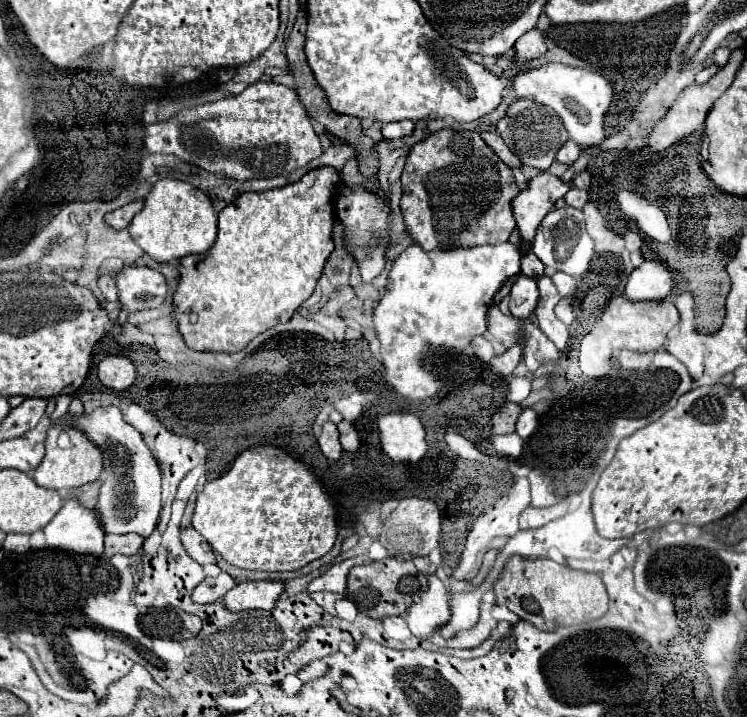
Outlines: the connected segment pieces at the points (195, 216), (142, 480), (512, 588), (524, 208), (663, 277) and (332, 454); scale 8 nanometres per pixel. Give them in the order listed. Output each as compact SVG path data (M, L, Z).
M160 179L146 197L144 209L130 223L132 239L156 261L170 263L192 253L206 253L216 243L218 215L212 211L212 203L204 199L204 193L184 181Z
M118 407L96 409L94 413L76 421L76 425L104 451L104 471L100 475L104 483L96 503L104 531L120 535L138 533L148 537L154 531L162 509L162 481L152 451L144 451L148 445L144 443L142 435L122 419Z
M512 555L494 583L494 593L496 605L508 607L520 619L544 631L598 619L608 609L608 593L596 573L576 571L552 559L524 559L520 555Z
M548 171L528 181L528 189L518 193L518 197L512 201L516 227L522 233L522 241L532 243L536 227L554 207L554 203L566 195L568 189L570 187L564 181L560 181Z
M644 261L634 269L626 283L626 299L630 301L660 301L674 287L670 271L660 261Z
M326 421L324 425L322 425L322 431L320 431L320 437L318 437L318 445L320 445L320 449L322 449L322 453L328 457L328 459L332 459L332 461L338 461L340 457L342 457L342 445L340 445L340 441L338 441L338 429L336 429L336 425L334 423L330 423L330 421Z

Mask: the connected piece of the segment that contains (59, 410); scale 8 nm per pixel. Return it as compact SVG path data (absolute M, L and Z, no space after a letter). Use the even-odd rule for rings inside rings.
M68 395L56 397L56 409L52 413L52 421L58 421L60 417L64 417L64 413L68 411L68 407L70 407L70 397Z

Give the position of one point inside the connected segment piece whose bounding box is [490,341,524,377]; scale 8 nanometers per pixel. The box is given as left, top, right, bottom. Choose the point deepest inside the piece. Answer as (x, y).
(504, 365)

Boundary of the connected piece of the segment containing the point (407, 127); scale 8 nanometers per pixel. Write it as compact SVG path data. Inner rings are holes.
M392 121L392 123L384 123L382 125L382 135L384 139L400 139L400 137L406 137L414 131L414 123L412 121Z

